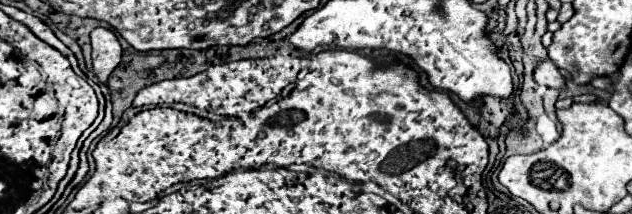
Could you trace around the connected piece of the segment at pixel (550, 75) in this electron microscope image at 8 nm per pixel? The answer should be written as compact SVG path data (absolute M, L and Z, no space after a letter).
M549 60L541 62L541 64L535 68L533 78L535 78L537 84L543 84L543 86L547 86L547 88L557 88L557 90L563 90L563 88L565 88L565 78L561 76L559 68L557 68L553 62L549 62Z

